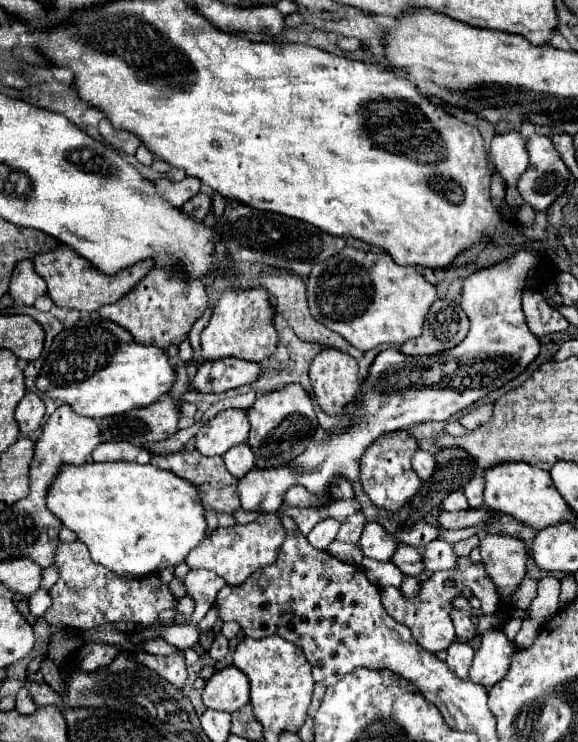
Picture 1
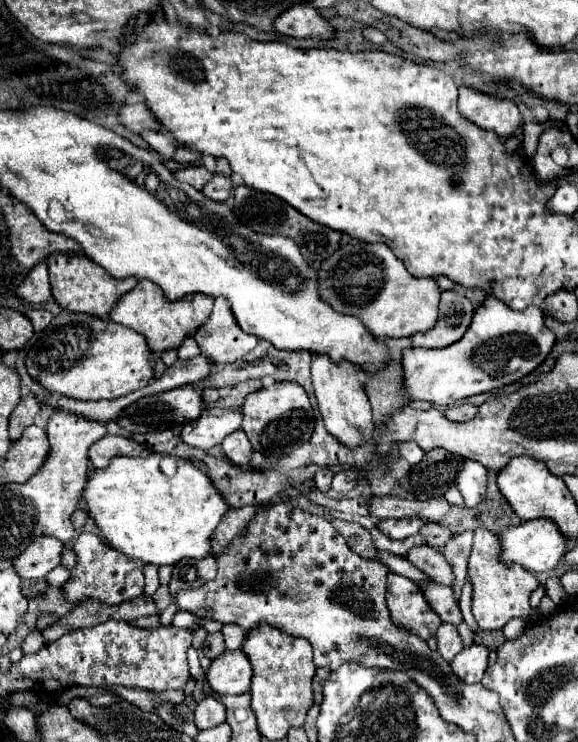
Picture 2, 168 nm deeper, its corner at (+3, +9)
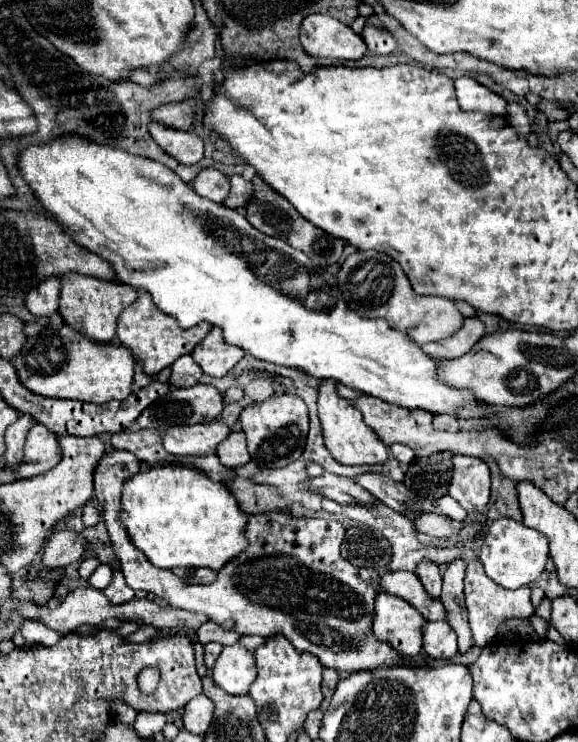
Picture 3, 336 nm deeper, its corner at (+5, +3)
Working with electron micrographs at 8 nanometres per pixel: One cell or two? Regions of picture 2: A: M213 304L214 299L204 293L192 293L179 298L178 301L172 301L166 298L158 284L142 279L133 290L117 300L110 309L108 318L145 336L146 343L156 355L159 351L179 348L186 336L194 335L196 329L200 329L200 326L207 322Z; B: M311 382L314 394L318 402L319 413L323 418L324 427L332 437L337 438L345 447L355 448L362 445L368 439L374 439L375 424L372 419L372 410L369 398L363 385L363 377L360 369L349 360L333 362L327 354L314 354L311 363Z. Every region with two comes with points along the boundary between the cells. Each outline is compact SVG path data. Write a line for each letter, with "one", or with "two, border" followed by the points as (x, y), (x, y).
A: one
B: one

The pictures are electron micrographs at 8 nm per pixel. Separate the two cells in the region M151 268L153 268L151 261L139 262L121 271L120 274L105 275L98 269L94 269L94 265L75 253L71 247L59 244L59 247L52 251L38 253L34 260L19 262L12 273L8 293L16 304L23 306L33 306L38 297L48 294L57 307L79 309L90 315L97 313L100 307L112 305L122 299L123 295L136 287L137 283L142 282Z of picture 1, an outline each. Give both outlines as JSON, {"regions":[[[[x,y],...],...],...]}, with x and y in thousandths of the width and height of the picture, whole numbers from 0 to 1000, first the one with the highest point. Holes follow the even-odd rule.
{"regions":[[[[102,329],[102,333],[90,338],[66,341],[55,354],[59,354],[61,367],[78,376],[81,396],[99,414],[137,416],[151,425],[168,422],[173,414],[194,411],[211,403],[213,398],[223,395],[237,381],[246,380],[247,373],[265,361],[261,352],[240,353],[209,365],[208,369],[182,371],[170,363],[163,363],[163,357],[152,354],[151,349],[144,349],[123,333],[111,329]]],[[[42,350],[26,358],[14,395],[28,410],[40,412],[57,412],[66,400],[81,396],[78,376],[61,367],[55,350]]]]}

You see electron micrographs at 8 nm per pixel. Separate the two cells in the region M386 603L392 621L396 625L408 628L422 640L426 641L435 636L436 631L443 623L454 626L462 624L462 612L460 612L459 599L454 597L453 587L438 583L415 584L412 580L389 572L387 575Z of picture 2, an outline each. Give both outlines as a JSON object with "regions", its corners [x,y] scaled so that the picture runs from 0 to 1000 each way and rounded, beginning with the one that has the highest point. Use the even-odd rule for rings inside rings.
{"regions":[[[[673,771],[670,775],[668,813],[680,840],[706,846],[734,864],[753,857],[766,841],[727,788],[690,774]]],[[[739,786],[728,787],[727,792],[747,822],[761,830],[763,838],[779,840],[791,845],[803,838],[796,817],[792,817],[794,807],[785,805],[784,791]]]]}

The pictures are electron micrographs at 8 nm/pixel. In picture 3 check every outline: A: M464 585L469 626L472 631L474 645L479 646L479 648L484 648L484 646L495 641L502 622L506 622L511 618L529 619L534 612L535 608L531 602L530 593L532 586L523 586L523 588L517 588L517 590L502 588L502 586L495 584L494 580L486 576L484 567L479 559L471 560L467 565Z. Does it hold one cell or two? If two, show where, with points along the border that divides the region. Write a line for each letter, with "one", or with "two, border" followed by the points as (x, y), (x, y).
A: one

